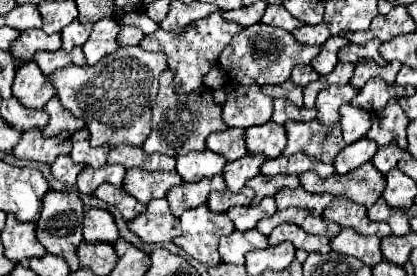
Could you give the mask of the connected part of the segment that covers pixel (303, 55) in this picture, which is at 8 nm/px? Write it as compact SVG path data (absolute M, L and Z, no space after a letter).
M255 23L233 37L233 41L223 49L219 63L225 75L239 85L279 85L289 79L295 65L309 65L319 51L321 49L317 45L303 45L295 41L295 37L285 29Z

